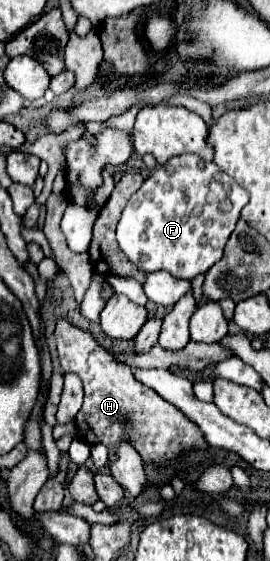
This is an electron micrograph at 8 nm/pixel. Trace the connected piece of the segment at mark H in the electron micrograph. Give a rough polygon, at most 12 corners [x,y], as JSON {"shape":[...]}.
{"shape":[[56,320],[64,372],[84,384],[80,440],[122,434],[144,462],[204,448],[198,426],[142,386],[92,332]]}

